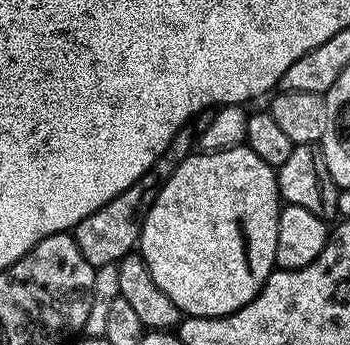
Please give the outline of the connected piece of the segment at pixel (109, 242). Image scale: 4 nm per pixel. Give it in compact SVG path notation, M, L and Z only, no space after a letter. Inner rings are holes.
M189 123L178 127L174 139L170 139L166 151L154 163L152 170L141 175L130 187L126 187L126 191L114 195L110 203L98 207L98 211L86 215L86 219L76 224L74 236L78 243L78 251L82 251L82 259L86 259L86 263L93 267L115 265L139 246L142 227L146 223L150 207L154 207L154 199L158 199L170 175L174 175L179 165L194 152L194 146L198 141L198 129L194 126L195 124Z

